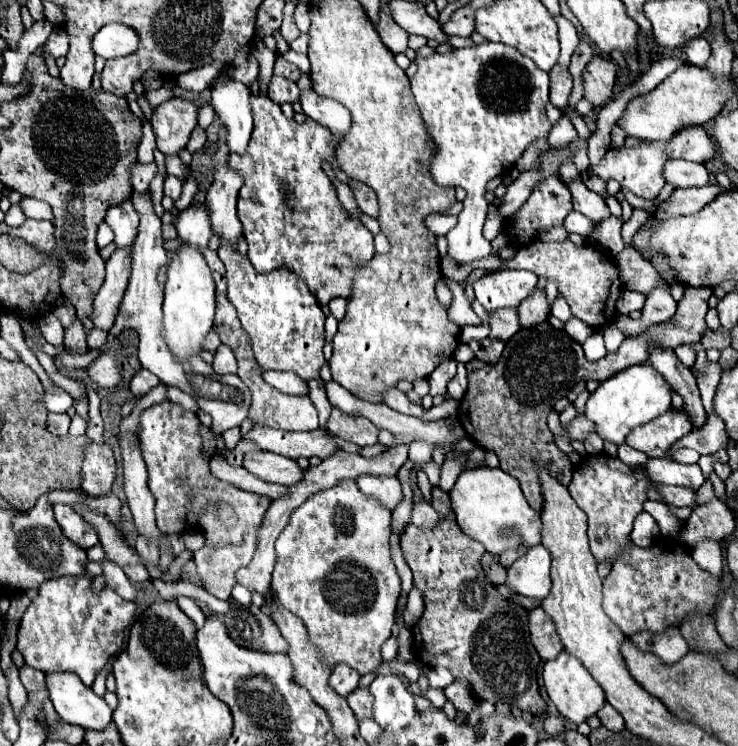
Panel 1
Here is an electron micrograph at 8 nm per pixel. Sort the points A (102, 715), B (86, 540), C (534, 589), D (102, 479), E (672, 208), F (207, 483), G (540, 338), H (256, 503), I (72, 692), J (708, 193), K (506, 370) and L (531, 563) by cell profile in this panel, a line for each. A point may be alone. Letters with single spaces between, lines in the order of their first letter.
A I
B
C L
D
E J
F H
G K

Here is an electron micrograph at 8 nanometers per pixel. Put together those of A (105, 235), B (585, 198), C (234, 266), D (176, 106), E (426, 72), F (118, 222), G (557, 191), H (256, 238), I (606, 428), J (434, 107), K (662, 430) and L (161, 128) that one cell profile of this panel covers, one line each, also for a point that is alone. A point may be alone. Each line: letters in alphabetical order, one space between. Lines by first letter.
A
B
C
D L
E J
F
G
H
I
K

